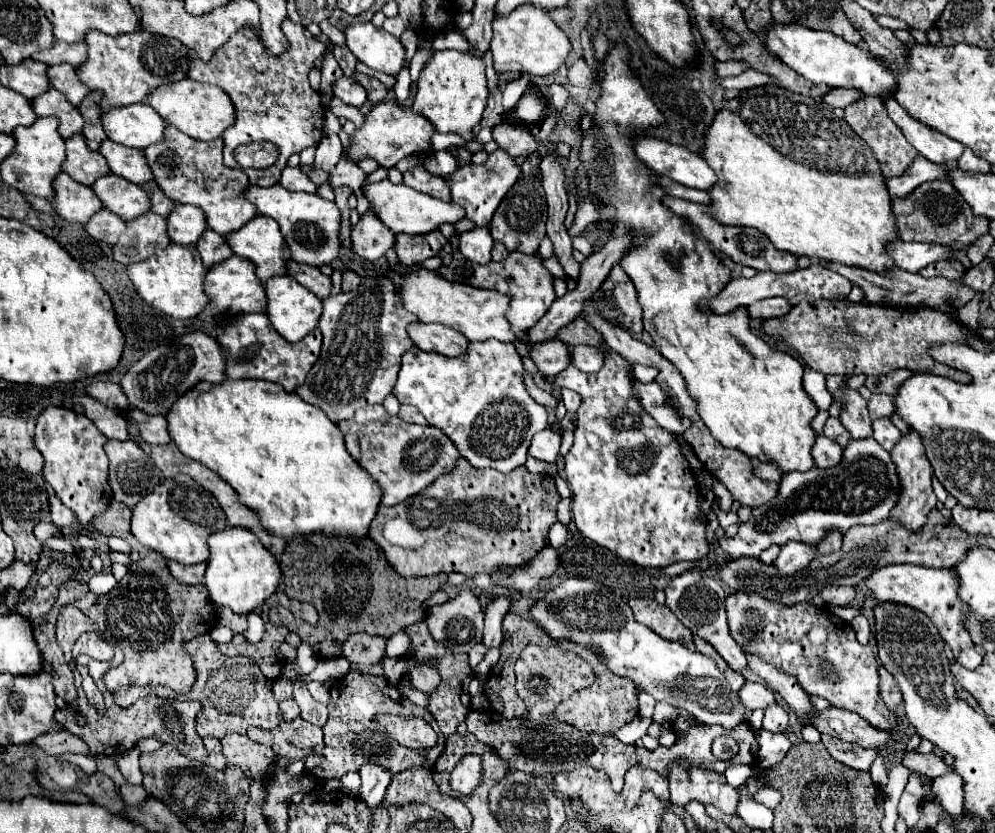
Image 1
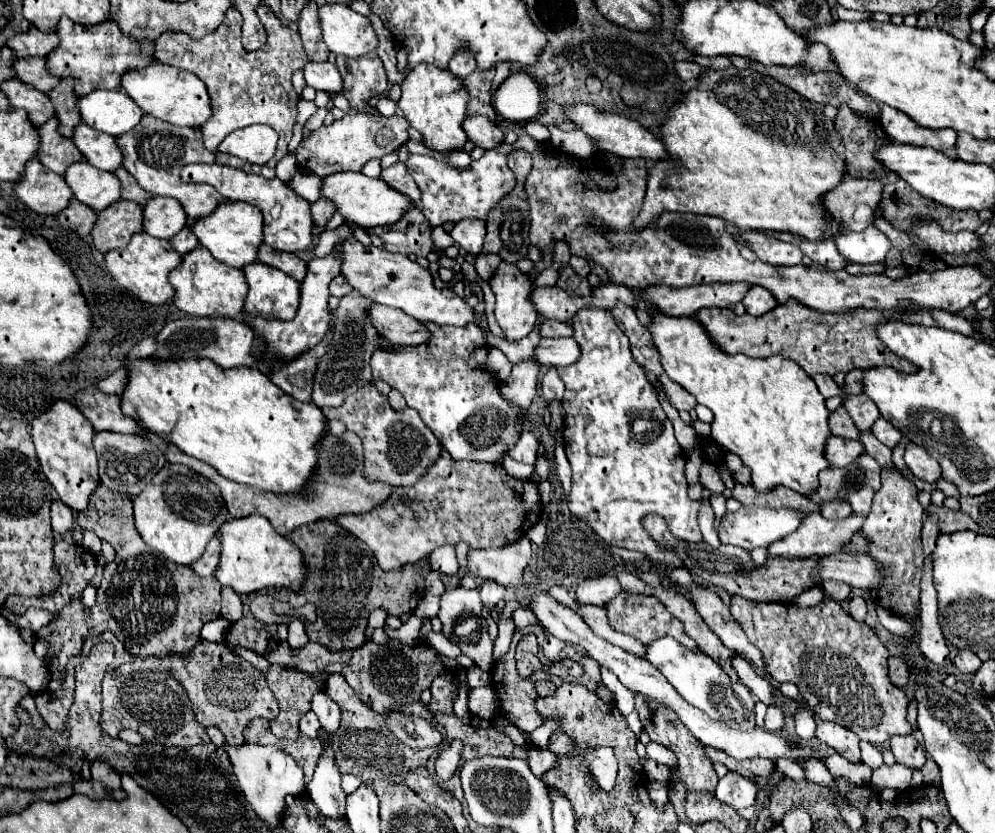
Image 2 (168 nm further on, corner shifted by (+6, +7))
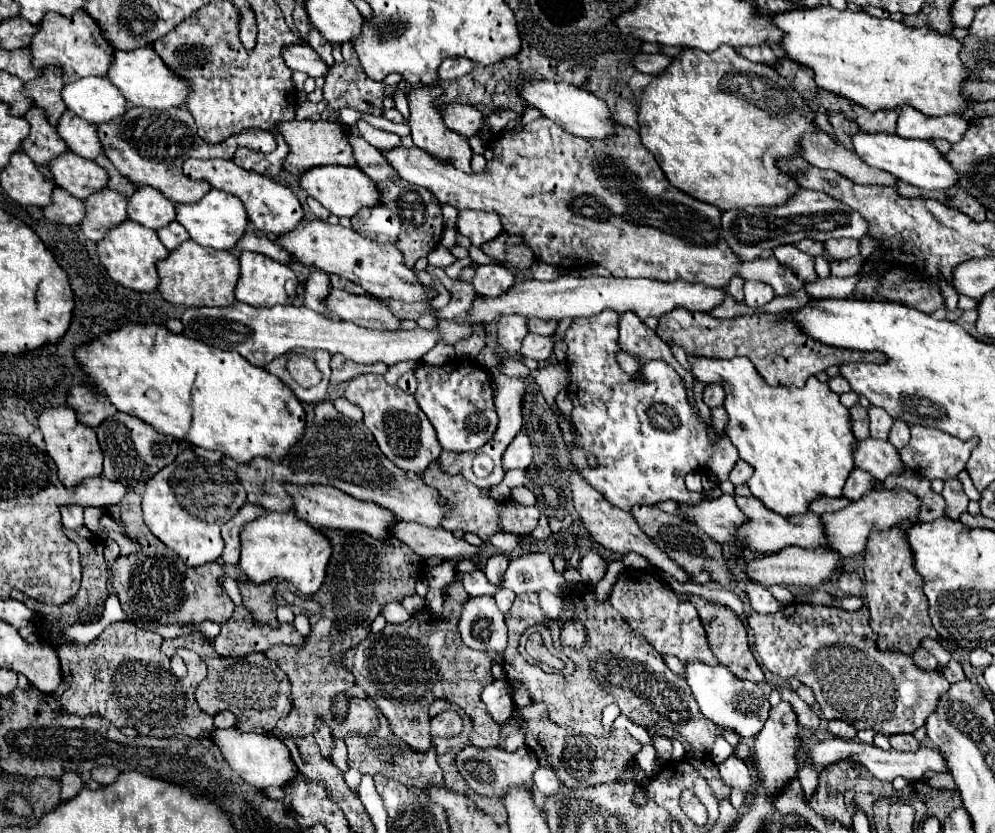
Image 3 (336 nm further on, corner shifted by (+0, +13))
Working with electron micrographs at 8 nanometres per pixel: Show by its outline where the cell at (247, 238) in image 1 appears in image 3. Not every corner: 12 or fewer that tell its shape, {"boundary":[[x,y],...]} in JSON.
{"boundary":[[214,188],[176,204],[190,240],[232,250],[248,224],[242,202]]}

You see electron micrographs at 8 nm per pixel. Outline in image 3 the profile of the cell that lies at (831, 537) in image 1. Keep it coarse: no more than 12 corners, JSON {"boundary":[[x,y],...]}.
{"boundary":[[854,468],[846,480],[844,496],[862,498],[874,486],[874,476]]}

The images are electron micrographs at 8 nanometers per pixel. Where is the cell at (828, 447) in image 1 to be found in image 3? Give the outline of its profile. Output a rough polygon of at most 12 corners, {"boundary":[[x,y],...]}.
{"boundary":[[888,440],[858,442],[854,462],[880,482],[906,472]]}

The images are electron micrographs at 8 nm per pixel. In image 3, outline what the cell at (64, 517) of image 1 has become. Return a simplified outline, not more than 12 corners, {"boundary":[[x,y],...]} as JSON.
{"boundary":[[62,506],[62,524],[74,530],[84,524],[82,506]]}

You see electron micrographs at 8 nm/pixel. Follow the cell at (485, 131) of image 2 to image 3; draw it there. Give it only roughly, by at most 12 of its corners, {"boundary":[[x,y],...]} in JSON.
{"boundary":[[442,104],[446,128],[476,136],[482,112],[468,104]]}

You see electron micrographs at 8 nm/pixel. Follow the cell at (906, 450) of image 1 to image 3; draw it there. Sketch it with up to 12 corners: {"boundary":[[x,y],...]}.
{"boundary":[[904,530],[870,534],[864,594],[880,650],[938,638]]}

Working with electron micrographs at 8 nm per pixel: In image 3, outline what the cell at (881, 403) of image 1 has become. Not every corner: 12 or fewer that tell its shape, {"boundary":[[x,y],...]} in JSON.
{"boundary":[[872,406],[870,436],[888,440],[894,418]]}

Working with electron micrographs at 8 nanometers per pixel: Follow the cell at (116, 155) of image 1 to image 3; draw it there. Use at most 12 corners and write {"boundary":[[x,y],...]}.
{"boundary":[[66,110],[56,126],[70,152],[102,154],[96,126]]}

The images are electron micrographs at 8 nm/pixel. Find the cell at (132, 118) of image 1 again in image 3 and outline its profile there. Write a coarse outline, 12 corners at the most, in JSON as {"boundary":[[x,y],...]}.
{"boundary":[[86,76],[62,86],[68,110],[90,124],[126,112],[108,78]]}

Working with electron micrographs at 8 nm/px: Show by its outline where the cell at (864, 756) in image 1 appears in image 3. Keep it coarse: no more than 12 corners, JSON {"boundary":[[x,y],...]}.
{"boundary":[[830,720],[828,732],[846,738],[856,738],[856,728],[842,722]]}

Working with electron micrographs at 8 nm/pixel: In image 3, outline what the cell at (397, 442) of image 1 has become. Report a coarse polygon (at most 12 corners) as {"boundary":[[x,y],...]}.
{"boundary":[[382,374],[344,396],[398,468],[422,472],[442,448],[414,396]]}

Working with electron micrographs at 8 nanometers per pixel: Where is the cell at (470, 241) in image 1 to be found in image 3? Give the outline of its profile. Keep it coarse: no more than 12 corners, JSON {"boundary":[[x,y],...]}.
{"boundary":[[462,210],[456,228],[472,246],[504,234],[494,212]]}

